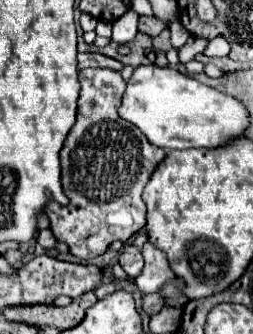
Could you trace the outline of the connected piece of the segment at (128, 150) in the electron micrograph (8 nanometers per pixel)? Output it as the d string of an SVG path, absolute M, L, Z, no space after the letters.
M96 67L96 69L82 69L80 71L80 99L78 99L78 111L76 111L76 123L70 129L64 147L60 151L62 159L62 187L66 197L70 199L70 205L66 207L46 207L46 215L50 219L50 229L58 241L64 241L70 247L70 253L82 259L96 257L108 249L112 241L128 241L134 233L138 233L144 227L144 215L146 205L142 201L142 189L148 183L152 171L156 165L166 157L164 149L158 149L150 145L150 141L144 137L144 133L124 121L116 107L120 103L122 91L126 87L126 81L122 75L108 67Z

